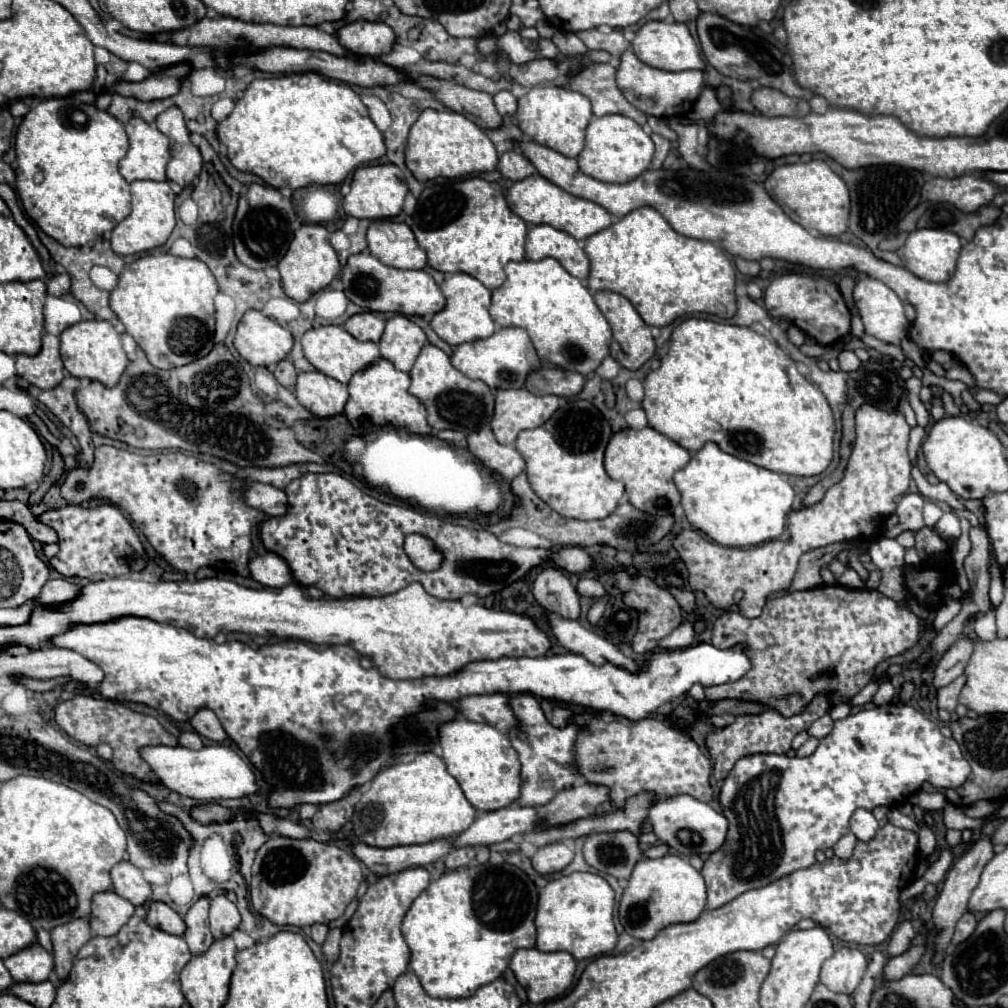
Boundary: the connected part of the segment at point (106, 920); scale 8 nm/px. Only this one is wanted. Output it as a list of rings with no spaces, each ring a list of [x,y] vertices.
[[[114,891],[96,893],[92,899],[90,927],[94,935],[110,937],[134,915],[134,905]]]

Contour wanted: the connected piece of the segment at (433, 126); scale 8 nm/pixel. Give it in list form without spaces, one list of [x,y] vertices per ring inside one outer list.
[[[426,109],[420,113],[418,121],[410,129],[406,143],[406,167],[422,183],[436,177],[464,179],[474,173],[494,171],[496,163],[498,153],[488,135],[476,123],[472,123],[468,117],[460,113]]]

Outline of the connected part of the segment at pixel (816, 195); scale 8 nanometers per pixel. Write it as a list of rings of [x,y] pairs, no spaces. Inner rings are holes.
[[[822,159],[776,167],[772,171],[772,179],[774,199],[788,211],[788,217],[800,223],[804,229],[818,231],[824,237],[838,237],[848,229],[850,197],[846,183]]]

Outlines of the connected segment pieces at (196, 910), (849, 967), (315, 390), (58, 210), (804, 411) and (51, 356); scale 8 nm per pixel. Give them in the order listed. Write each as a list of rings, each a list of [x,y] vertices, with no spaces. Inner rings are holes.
[[[202,897],[184,915],[184,921],[188,925],[184,939],[186,939],[188,947],[190,947],[190,953],[196,955],[196,957],[206,953],[206,949],[214,943],[210,927],[208,927],[208,905],[210,905],[208,899]]]
[[[840,947],[830,959],[824,961],[820,981],[834,989],[834,993],[852,995],[866,973],[866,955],[856,947]]]
[[[320,371],[300,373],[294,393],[310,413],[324,419],[340,415],[348,401],[346,385]]]
[[[42,99],[16,131],[16,191],[26,215],[64,247],[82,247],[112,231],[131,213],[130,184],[118,173],[118,161],[126,155],[129,141],[124,125],[108,111],[76,99]]]
[[[686,319],[682,321],[670,339],[670,351],[666,357],[662,357],[662,363],[656,371],[650,371],[648,377],[644,379],[644,401],[642,407],[648,415],[648,425],[656,431],[660,431],[662,435],[670,437],[672,441],[676,441],[678,445],[682,445],[688,451],[698,451],[702,449],[702,445],[706,445],[708,441],[720,445],[722,451],[740,457],[748,463],[754,463],[758,467],[776,471],[776,473],[784,473],[784,475],[820,475],[828,469],[828,465],[832,463],[834,457],[834,433],[836,433],[836,423],[834,423],[834,413],[824,397],[824,393],[812,383],[808,381],[804,375],[798,373],[796,363],[768,337],[754,333],[750,327],[738,327],[738,325],[730,325],[730,323],[714,323],[714,321],[704,321],[704,319]]]
[[[44,333],[42,351],[34,357],[16,357],[18,377],[40,389],[54,389],[64,379],[64,365],[60,359],[60,337]]]

